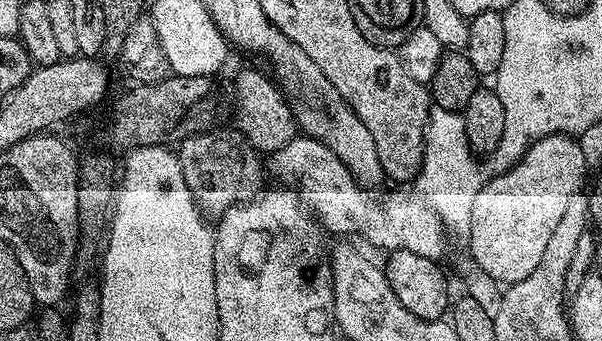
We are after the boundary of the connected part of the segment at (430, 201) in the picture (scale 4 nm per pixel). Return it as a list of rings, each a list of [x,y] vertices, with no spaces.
[[[434,107],[425,130],[425,153],[421,157],[421,170],[415,177],[420,199],[431,210],[435,210],[437,217],[445,224],[446,233],[461,242],[469,239],[469,207],[475,202],[475,194],[479,194],[487,179],[487,173],[473,161],[474,153],[467,150],[464,134],[465,125],[460,115]]]

